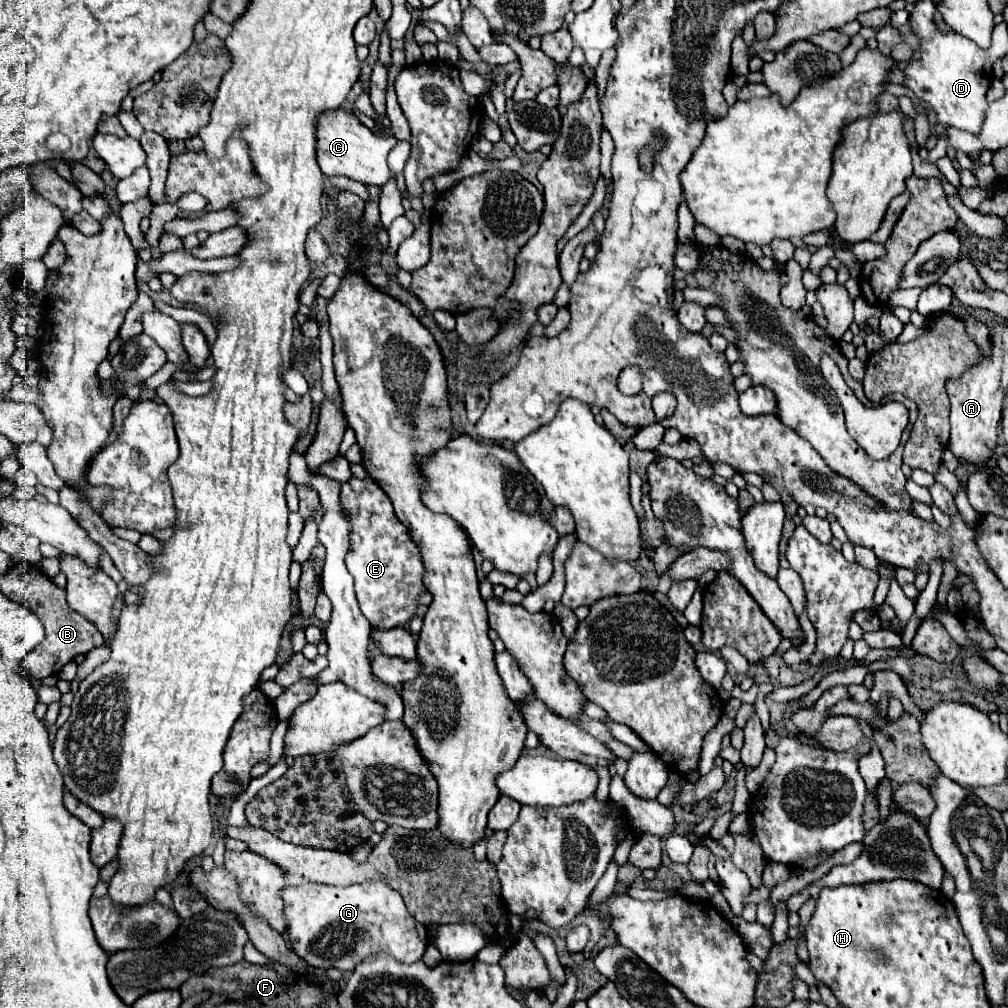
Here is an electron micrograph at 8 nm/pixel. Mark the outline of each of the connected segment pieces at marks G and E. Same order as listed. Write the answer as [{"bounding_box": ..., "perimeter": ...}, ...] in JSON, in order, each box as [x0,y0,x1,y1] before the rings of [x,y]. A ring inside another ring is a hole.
[{"bounding_box":[281,881,427,971],"perimeter":[[[381,881],[349,885],[349,887],[305,883],[299,887],[283,887],[281,897],[283,897],[283,917],[287,921],[287,933],[289,933],[293,951],[301,959],[305,959],[311,967],[317,967],[317,969],[335,967],[339,971],[353,971],[359,961],[379,951],[393,955],[397,961],[403,961],[403,963],[415,963],[425,953],[427,937],[417,933],[415,919],[409,915],[401,895]]]},{"bounding_box":[341,477,425,629],"perimeter":[[[353,477],[343,483],[341,503],[351,521],[351,547],[345,565],[355,579],[355,597],[361,613],[371,625],[375,625],[375,629],[391,629],[407,623],[417,611],[417,595],[425,591],[425,569],[417,545],[403,523],[395,517],[389,497],[373,479]]]}]

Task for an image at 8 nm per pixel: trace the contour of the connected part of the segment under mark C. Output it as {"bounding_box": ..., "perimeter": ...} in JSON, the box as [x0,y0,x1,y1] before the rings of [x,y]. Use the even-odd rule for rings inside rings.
{"bounding_box":[317,109,393,185],"perimeter":[[[329,109],[329,113],[321,113],[317,121],[317,163],[327,177],[343,175],[351,181],[359,181],[363,185],[385,185],[391,171],[387,165],[389,149],[393,147],[393,137],[381,139],[367,129],[353,111],[345,109]]]}

